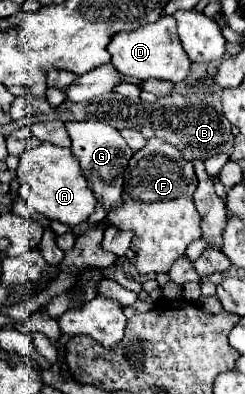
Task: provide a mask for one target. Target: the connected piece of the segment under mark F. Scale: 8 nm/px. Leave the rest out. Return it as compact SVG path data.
M149 139L143 149L133 153L129 167L125 171L125 185L123 185L123 207L113 209L107 219L111 225L119 229L131 229L135 233L131 241L131 251L135 253L135 267L141 275L157 275L157 273L167 273L171 269L171 263L175 263L191 245L193 241L201 239L199 231L199 213L193 203L193 193L195 193L195 169L191 163L183 157L179 149L173 145L161 141L161 139Z

